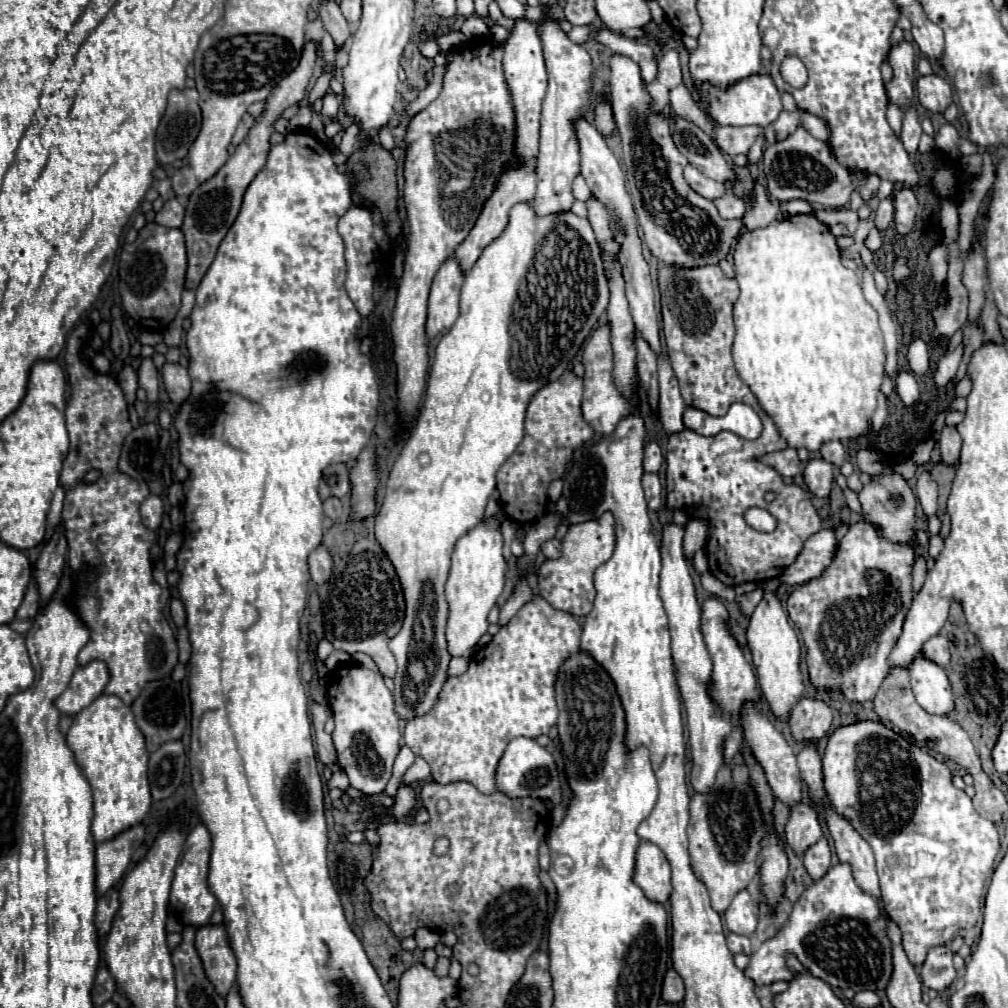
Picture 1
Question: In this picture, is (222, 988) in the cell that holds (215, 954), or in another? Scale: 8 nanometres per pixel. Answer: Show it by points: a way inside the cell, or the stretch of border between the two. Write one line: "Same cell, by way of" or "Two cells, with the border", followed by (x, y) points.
Same cell, by way of (220, 971)

